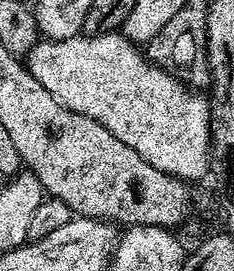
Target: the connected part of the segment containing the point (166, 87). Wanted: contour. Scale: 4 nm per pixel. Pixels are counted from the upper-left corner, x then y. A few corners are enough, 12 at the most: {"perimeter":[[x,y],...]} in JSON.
{"perimeter":[[124,34],[25,64],[153,168],[208,174],[208,96]]}

